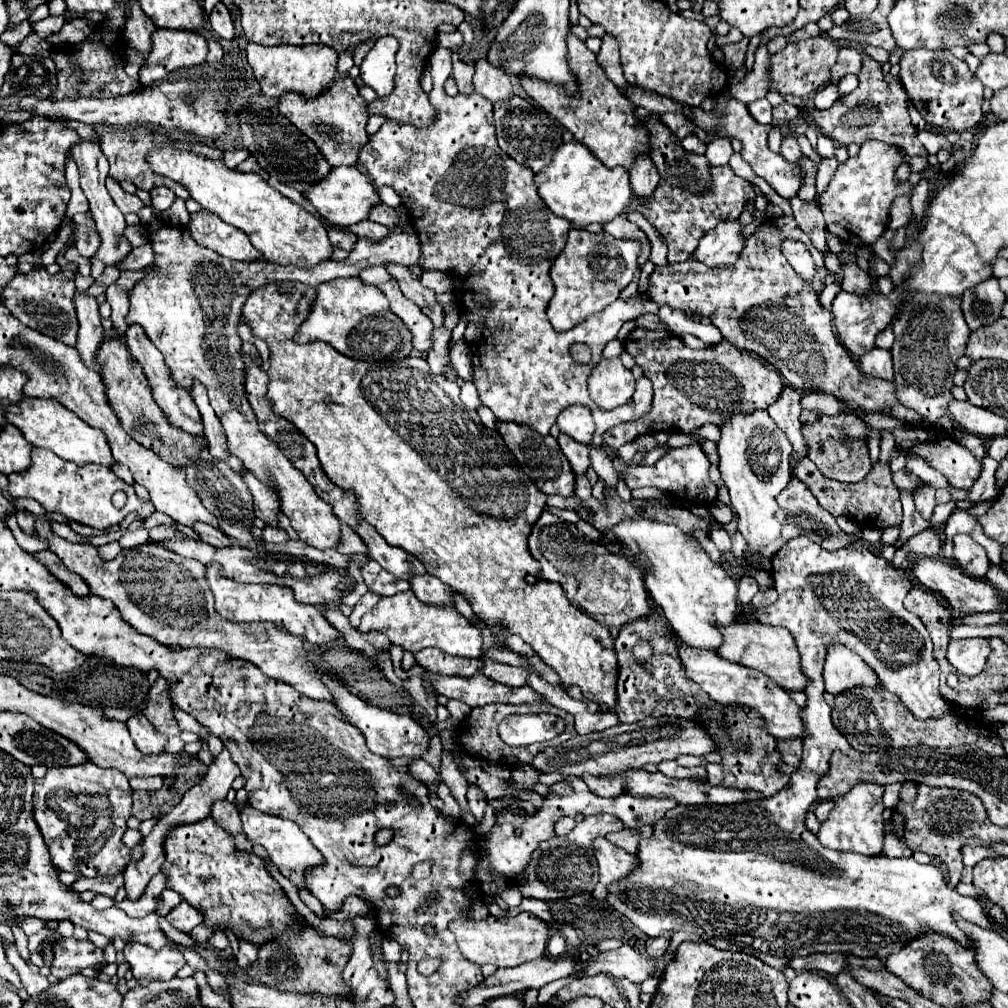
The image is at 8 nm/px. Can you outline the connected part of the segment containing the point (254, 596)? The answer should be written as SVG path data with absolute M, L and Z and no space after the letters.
M206 566L206 580L216 598L216 612L230 622L276 622L286 626L286 630L294 636L302 636L312 644L324 644L338 638L338 632L328 624L328 620L320 614L318 608L310 604L300 604L292 598L292 590L288 586L278 584L240 584L232 578L222 576L220 566Z

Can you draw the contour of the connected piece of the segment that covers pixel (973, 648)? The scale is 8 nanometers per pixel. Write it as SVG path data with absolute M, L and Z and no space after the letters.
M966 638L966 640L952 640L948 646L948 662L956 666L958 672L966 676L976 676L988 656L988 640L986 638Z

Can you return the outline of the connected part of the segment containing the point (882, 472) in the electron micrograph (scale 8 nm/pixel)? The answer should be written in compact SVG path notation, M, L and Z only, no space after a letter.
M804 458L796 460L794 464L794 474L810 488L810 492L816 496L822 508L826 508L832 516L848 516L852 520L858 520L858 524L872 526L872 528L886 528L886 526L898 526L902 522L902 504L900 504L900 494L892 482L892 472L888 464L878 462L870 474L856 482L856 484L846 484L838 482L832 478L826 478L818 466Z

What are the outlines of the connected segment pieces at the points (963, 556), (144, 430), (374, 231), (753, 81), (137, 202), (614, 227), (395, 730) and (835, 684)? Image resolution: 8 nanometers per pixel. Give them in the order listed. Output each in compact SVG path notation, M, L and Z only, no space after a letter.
M954 536L954 560L968 576L986 580L990 560L986 556L986 550L980 544L976 544L970 536Z
M116 338L104 340L104 344L98 350L96 360L102 364L100 374L106 384L108 402L118 414L124 430L132 438L136 438L136 442L156 452L164 462L172 466L180 466L180 468L188 464L188 458L192 458L194 454L200 454L200 440L192 438L190 434L184 434L182 430L176 430L176 426L170 426L168 418L160 414L160 408L156 406L156 402L152 402L152 390L148 390L148 380L144 378L144 372L140 370L140 364L136 362L136 358L130 356L124 342Z
M366 220L366 222L362 222L362 224L354 224L352 228L350 228L356 236L364 236L364 238L368 238L368 240L382 240L390 230L386 228L386 226L380 226L380 224L374 224L374 222L370 222L370 220Z
M760 44L760 46L756 48L756 54L754 54L754 56L756 56L756 62L754 62L752 74L744 76L742 82L732 84L730 90L728 90L730 96L738 98L738 100L744 102L744 104L750 104L750 102L754 102L754 100L758 100L758 98L764 98L766 92L768 92L766 76L764 76L766 66L768 66L768 62L766 62L766 60L768 60L768 50L766 50L766 46Z
M108 178L108 180L106 180L106 188L108 188L112 200L118 204L118 208L120 208L124 214L128 214L128 212L138 212L140 208L144 208L142 200L140 200L138 196L134 196L134 194L126 194L116 180Z
M620 214L620 216L614 218L612 222L604 224L604 232L608 232L608 234L614 236L614 238L624 238L624 240L636 240L636 242L640 242L642 250L640 250L638 264L642 266L642 264L648 260L648 256L650 256L650 240L648 240L648 236L646 236L636 224L628 222L624 214Z
M324 676L324 680L328 682L328 686L330 686L332 694L334 694L336 706L340 708L342 716L350 724L354 724L356 728L360 728L360 732L364 734L364 738L368 742L368 748L374 754L380 754L384 758L400 758L400 756L406 756L406 758L422 758L422 754L430 748L430 736L428 736L428 732L416 720L412 720L410 716L400 716L400 714L382 710L378 706L370 706L370 704L362 702L358 696L350 694L338 682L334 682L334 680L330 680L326 676Z
M836 644L828 650L824 664L824 684L826 692L832 696L844 694L852 688L872 688L880 690L880 680L874 670L852 650Z

